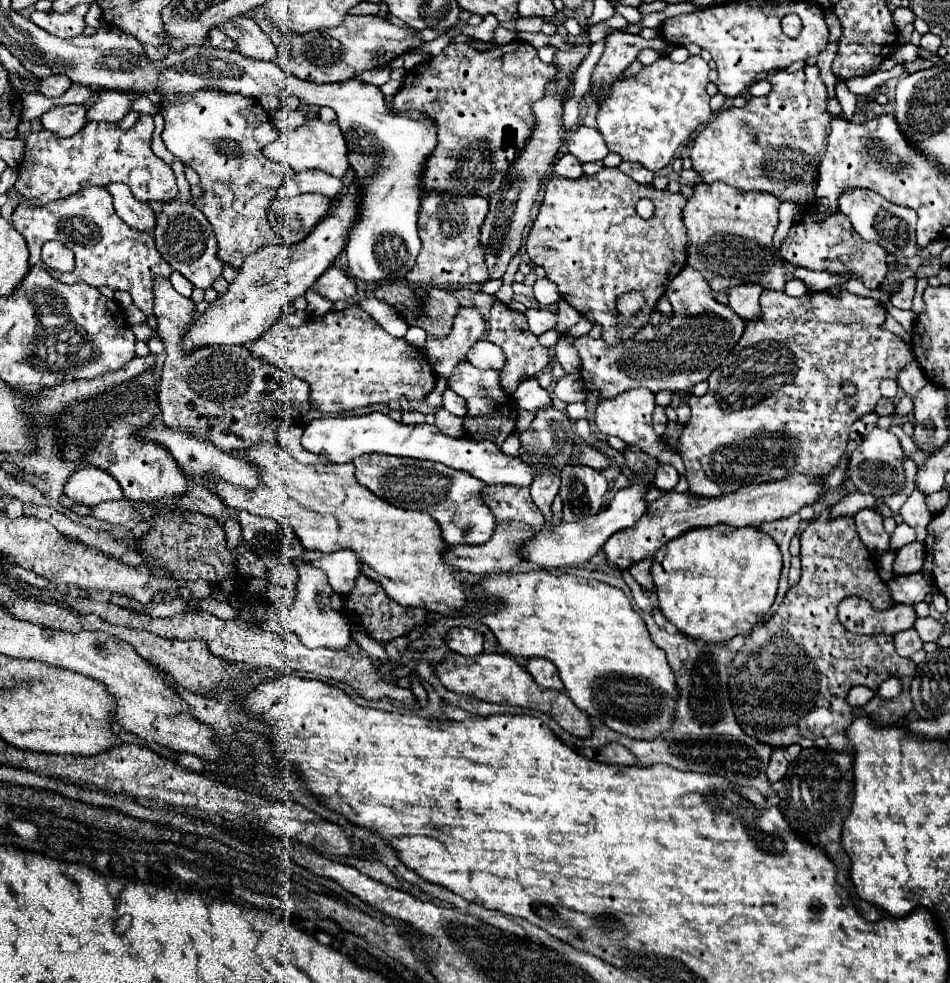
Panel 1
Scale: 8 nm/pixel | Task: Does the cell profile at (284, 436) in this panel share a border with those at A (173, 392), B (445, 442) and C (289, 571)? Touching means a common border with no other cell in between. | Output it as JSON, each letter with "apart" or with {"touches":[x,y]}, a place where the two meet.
{"A":{"touches":[286,424]},"B":{"touches":[310,451]},"C":"apart"}

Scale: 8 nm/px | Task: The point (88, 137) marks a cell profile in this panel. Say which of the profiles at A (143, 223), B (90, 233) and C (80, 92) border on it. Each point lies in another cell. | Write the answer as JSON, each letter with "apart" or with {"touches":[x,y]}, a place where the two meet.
{"A":{"touches":[129,189]},"B":{"touches":[61,198]},"C":"apart"}

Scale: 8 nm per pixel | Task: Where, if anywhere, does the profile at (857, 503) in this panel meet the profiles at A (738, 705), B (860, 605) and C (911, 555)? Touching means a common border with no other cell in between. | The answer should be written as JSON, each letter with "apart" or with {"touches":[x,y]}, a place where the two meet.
{"A":{"touches":[837,517]},"B":"apart","C":"apart"}

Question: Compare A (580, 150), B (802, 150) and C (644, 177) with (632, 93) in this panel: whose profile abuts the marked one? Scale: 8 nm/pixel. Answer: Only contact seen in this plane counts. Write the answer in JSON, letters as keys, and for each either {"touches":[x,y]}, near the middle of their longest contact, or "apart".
{"A":{"touches":[603,139]},"B":{"touches":[702,127]},"C":{"touches":[639,165]}}

